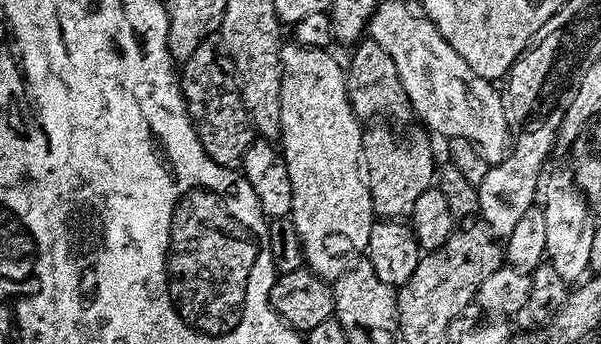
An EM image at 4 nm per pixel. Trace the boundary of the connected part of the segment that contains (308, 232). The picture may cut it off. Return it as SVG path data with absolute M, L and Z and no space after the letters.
M297 43L283 44L280 83L280 152L288 167L288 179L292 179L289 217L294 220L296 235L300 235L305 268L331 283L337 281L345 269L365 254L376 220L370 189L366 186L364 170L360 164L364 129L349 101L346 90L347 70L343 62L338 62L332 54L325 49L313 49Z

